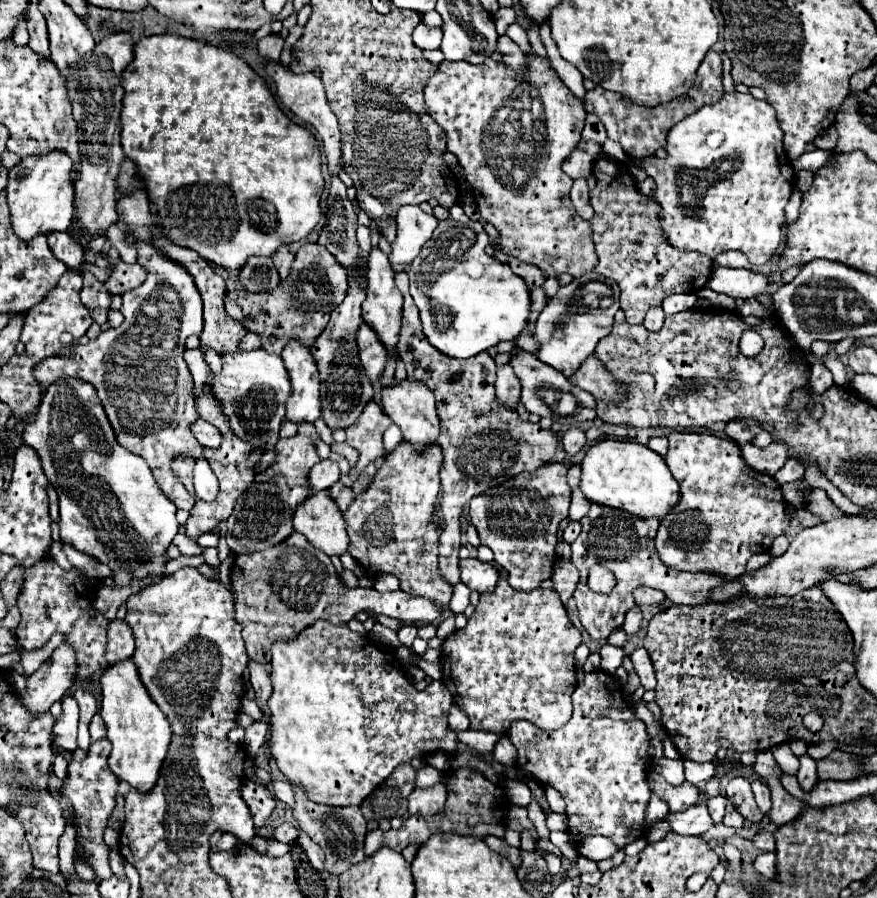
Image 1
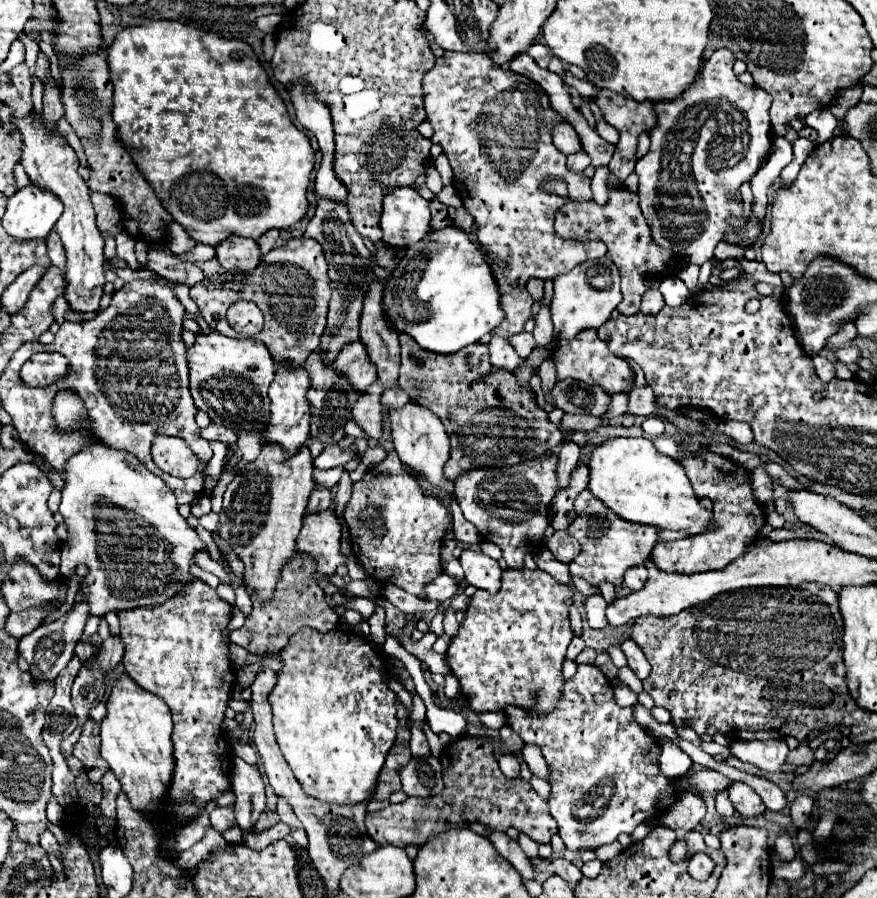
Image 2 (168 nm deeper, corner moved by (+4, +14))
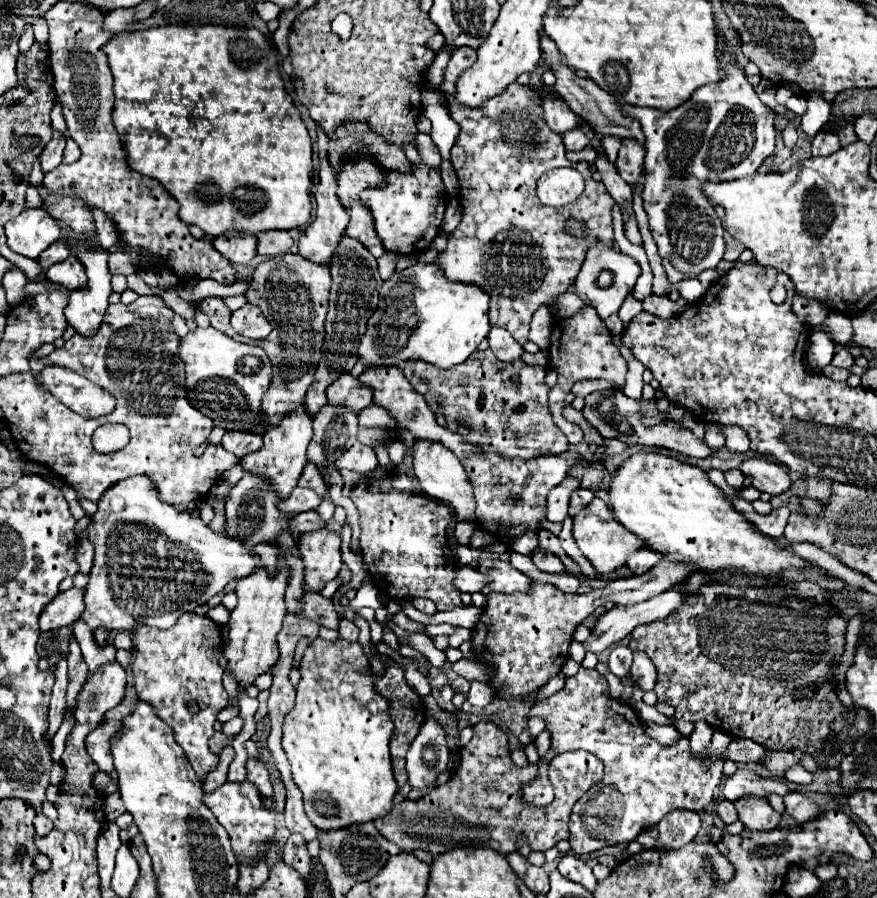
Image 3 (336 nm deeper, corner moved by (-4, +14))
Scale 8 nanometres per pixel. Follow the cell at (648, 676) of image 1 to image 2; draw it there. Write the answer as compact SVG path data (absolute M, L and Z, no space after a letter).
M630 638L624 640L624 642L620 644L620 648L622 648L622 652L624 652L626 658L628 658L630 670L632 670L640 680L646 680L646 676L650 674L650 664L648 664L644 652L642 652Z

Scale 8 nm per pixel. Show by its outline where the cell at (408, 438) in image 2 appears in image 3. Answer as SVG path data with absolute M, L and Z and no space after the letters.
M416 440L412 446L412 460L414 460L414 474L420 482L420 488L424 494L444 500L444 504L450 504L450 508L456 514L456 520L474 520L474 494L470 488L470 482L466 478L466 472L460 464L460 460L454 456L450 448L446 448L442 442L434 440Z

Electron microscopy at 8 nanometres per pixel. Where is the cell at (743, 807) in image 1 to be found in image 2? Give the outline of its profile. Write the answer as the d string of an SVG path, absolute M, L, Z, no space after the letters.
M734 782L728 788L730 800L736 808L736 812L740 812L740 816L750 818L750 816L760 816L766 812L766 806L762 804L762 798L744 782Z

